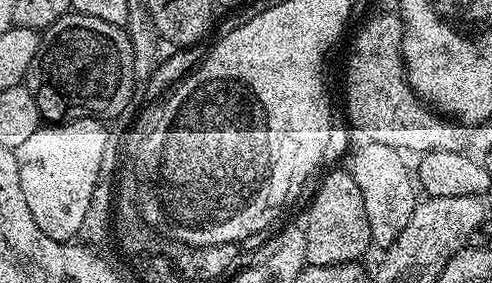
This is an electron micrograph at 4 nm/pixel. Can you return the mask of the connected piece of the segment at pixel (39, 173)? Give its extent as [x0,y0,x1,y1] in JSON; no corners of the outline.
[16,117,110,242]

